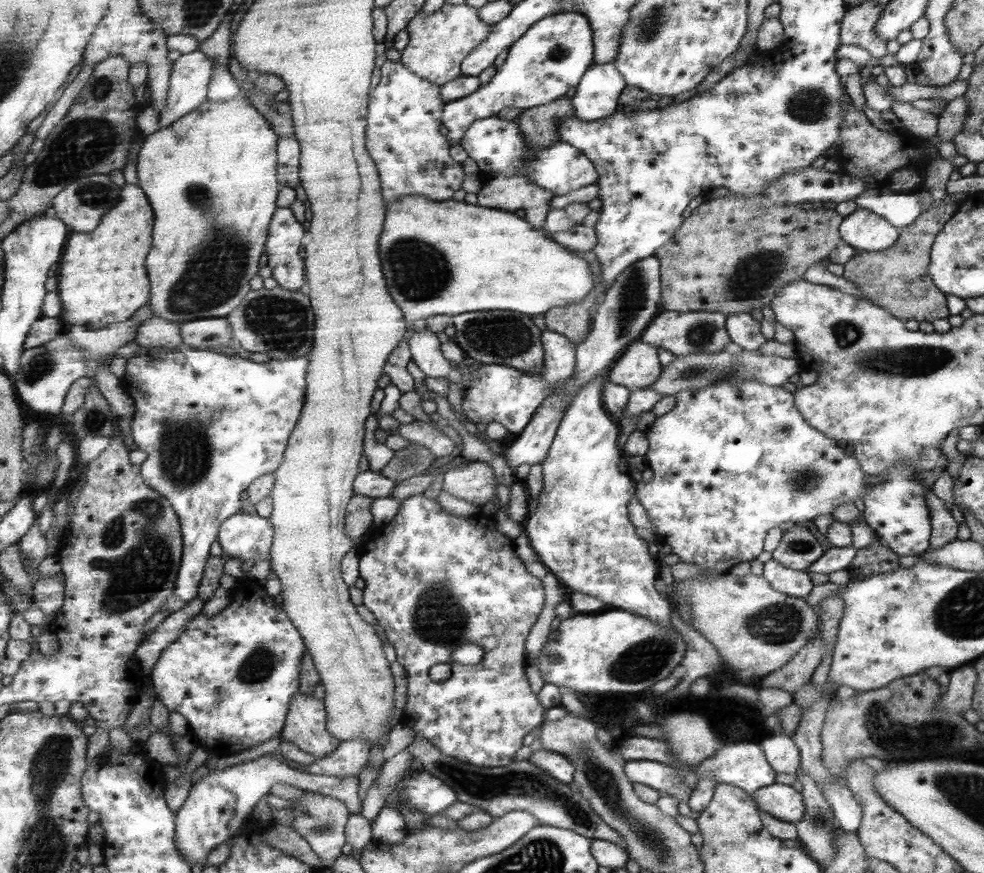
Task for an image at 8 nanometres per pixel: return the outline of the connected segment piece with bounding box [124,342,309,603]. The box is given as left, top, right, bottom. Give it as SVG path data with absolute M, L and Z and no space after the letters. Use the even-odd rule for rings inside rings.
M183 342L175 350L139 346L125 365L126 392L136 406L132 438L148 454L142 463L142 476L150 488L170 501L180 517L184 548L174 596L189 603L197 596L221 524L229 516L240 513L242 492L254 480L273 474L285 458L290 435L305 404L309 357L256 363L252 359L192 349Z

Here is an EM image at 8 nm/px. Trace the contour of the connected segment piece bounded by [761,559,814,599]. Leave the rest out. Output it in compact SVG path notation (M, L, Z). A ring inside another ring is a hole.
M770 559L763 564L761 574L774 589L790 596L806 599L814 584L811 574L798 569L786 568L780 561Z

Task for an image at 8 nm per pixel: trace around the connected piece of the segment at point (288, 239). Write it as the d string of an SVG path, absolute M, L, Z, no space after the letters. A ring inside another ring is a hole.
M277 208L269 224L266 254L267 266L272 269L272 278L280 288L305 291L305 262L300 257L302 238L305 238L304 226L294 217L292 210Z

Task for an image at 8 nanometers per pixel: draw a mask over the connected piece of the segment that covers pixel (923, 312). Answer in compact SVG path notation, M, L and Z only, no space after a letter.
M958 204L938 205L917 216L912 225L904 228L900 238L886 251L872 252L872 262L848 262L844 279L854 282L863 296L875 305L888 308L895 317L916 322L934 322L948 318L946 295L934 284L928 273L931 246L946 222L958 211Z

